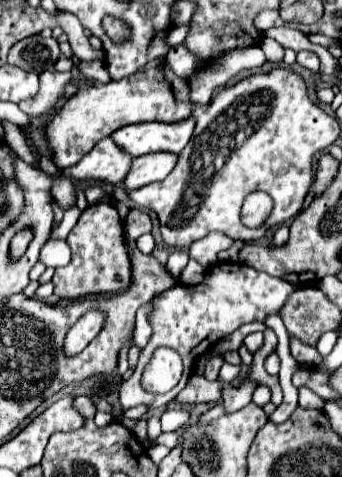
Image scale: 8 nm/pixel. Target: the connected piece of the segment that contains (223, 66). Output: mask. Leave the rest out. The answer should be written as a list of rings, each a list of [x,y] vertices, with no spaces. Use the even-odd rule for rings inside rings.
[[[245,47],[245,49],[231,49],[225,51],[215,59],[215,63],[207,69],[197,71],[191,79],[191,99],[195,105],[205,105],[213,91],[225,85],[231,77],[235,77],[243,69],[261,67],[265,63],[265,55],[261,47]]]

